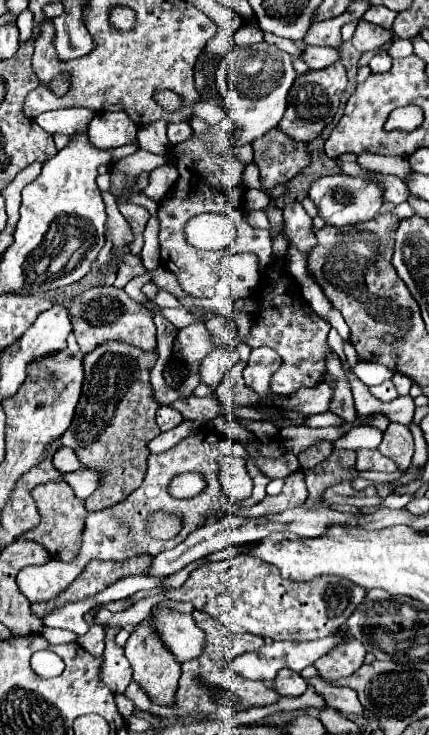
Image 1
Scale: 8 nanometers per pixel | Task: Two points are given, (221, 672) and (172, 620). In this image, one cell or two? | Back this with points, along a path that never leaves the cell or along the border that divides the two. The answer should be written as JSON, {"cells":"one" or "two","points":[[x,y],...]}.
{"cells":"two","points":[[181,663],[188,662],[189,660],[192,660],[193,658],[199,656],[204,646],[204,632],[195,624],[195,621],[193,620],[191,614]]}

